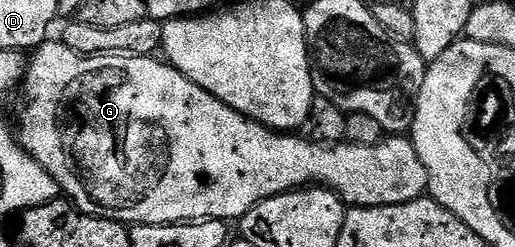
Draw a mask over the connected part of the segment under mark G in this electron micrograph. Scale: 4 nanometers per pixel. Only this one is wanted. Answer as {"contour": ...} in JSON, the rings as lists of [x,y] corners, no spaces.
{"contour":[[[48,40],[30,55],[29,65],[21,83],[21,90],[27,93],[27,107],[19,118],[17,141],[28,154],[33,155],[55,178],[60,191],[73,203],[76,210],[91,214],[95,218],[111,218],[114,222],[124,224],[169,224],[170,222],[198,222],[205,218],[222,218],[224,220],[242,219],[261,200],[278,194],[288,194],[290,190],[302,190],[314,184],[319,188],[332,190],[348,207],[357,206],[396,206],[424,197],[427,189],[427,169],[417,156],[417,148],[407,136],[387,136],[382,142],[372,146],[355,146],[352,142],[342,144],[324,144],[318,140],[306,142],[295,138],[294,133],[268,130],[260,122],[246,118],[241,112],[229,108],[217,96],[205,92],[193,80],[185,77],[180,70],[165,63],[157,63],[148,57],[137,58],[122,54],[78,54],[68,48],[62,40]]]}

